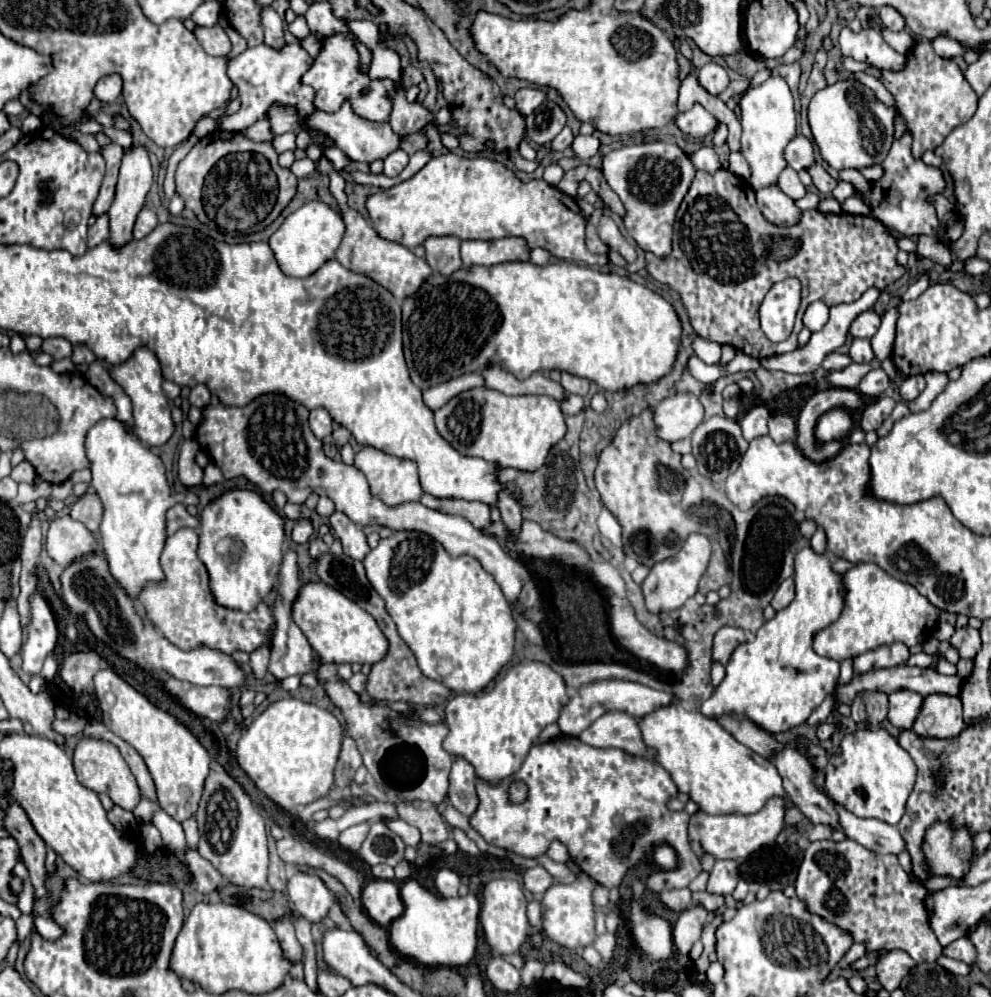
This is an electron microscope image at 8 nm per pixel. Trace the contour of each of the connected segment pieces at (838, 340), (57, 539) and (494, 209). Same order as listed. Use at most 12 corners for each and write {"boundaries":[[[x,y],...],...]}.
{"boundaries":[[[879,288],[831,306],[803,348],[763,358],[769,370],[809,374],[847,342],[849,326],[877,302]],[[71,516],[49,522],[47,554],[65,568],[97,540]],[[453,152],[367,196],[381,238],[587,250],[575,198]]]}

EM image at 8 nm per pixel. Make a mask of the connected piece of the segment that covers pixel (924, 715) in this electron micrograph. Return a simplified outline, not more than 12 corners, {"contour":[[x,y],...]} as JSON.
{"contour":[[925,698],[913,732],[955,738],[965,730],[961,700]]}

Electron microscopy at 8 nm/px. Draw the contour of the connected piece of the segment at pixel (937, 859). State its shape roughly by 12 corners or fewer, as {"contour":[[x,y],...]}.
{"contour":[[929,826],[921,850],[929,874],[961,880],[975,858],[971,832]]}

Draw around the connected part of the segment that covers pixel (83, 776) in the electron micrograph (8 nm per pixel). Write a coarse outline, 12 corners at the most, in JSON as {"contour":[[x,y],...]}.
{"contour":[[79,738],[77,780],[133,810],[141,792],[111,742]]}

